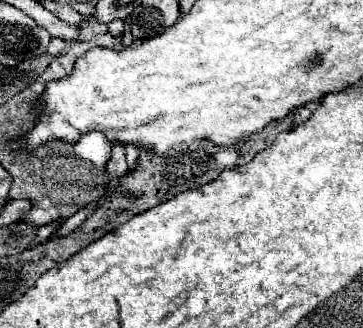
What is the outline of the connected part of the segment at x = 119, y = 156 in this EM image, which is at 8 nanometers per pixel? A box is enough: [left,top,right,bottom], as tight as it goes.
[106,144,128,180]

